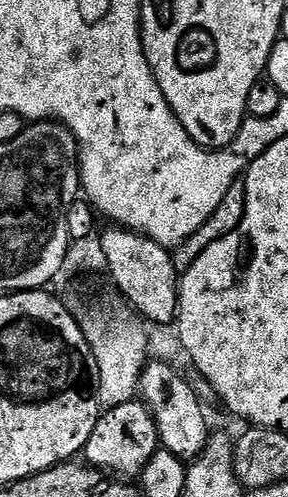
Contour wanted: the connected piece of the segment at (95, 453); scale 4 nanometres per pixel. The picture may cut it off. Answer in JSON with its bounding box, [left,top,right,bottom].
[85,399,160,475]

